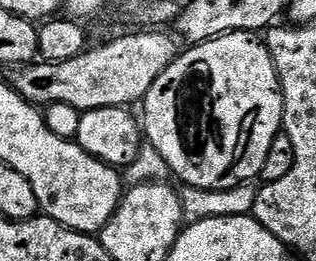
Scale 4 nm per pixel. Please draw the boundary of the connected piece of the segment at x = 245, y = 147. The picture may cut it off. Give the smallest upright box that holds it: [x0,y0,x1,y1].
[141,32,283,190]

